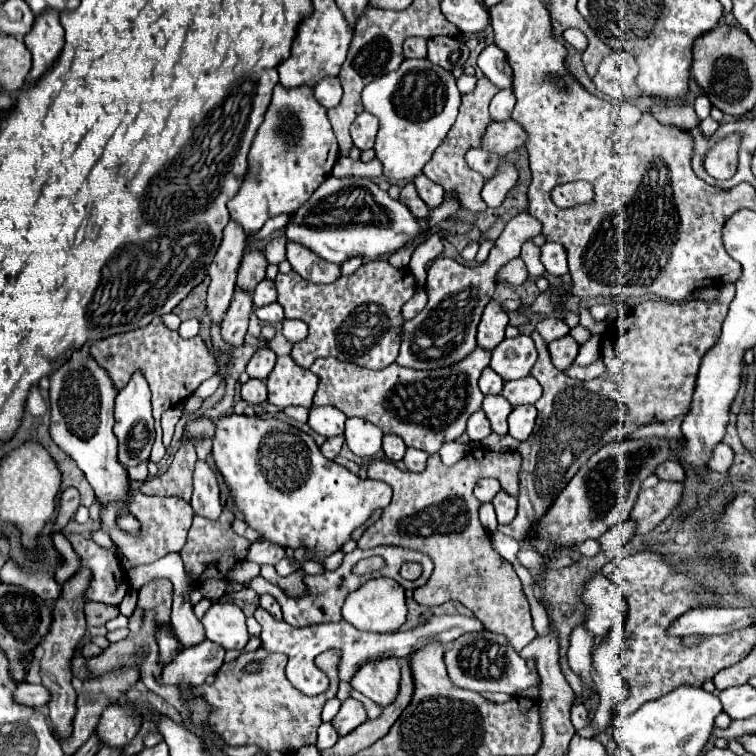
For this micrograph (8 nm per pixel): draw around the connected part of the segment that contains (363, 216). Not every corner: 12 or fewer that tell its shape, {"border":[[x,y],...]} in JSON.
{"border":[[329,176],[285,238],[327,262],[381,258],[419,220],[369,178]]}

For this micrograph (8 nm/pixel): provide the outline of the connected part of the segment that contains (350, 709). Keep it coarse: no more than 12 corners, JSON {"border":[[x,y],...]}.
{"border":[[347,698],[333,718],[339,736],[367,720],[365,706]]}

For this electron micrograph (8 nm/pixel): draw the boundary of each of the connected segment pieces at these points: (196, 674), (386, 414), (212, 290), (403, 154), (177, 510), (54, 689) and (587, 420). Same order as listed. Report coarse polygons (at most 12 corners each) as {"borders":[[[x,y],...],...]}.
{"borders":[[[211,640],[181,650],[161,684],[201,686],[223,664]],[[491,352],[449,368],[319,358],[315,406],[437,454],[481,408]],[[229,222],[207,268],[207,316],[221,326],[245,242]],[[407,58],[363,88],[389,180],[413,180],[455,122],[449,70]],[[135,490],[129,510],[139,536],[115,526],[115,504],[101,524],[131,566],[151,564],[187,542],[193,510],[177,496]],[[91,572],[63,584],[43,638],[41,682],[51,692],[53,736],[67,740],[75,718],[73,658],[87,632]],[[735,284],[645,300],[581,382],[531,332],[543,386],[519,444],[521,546],[601,446],[689,412]]]}

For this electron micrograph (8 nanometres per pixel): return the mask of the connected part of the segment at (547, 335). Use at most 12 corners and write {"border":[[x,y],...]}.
{"border":[[545,318],[537,332],[553,342],[569,334],[569,326],[561,318]]}

